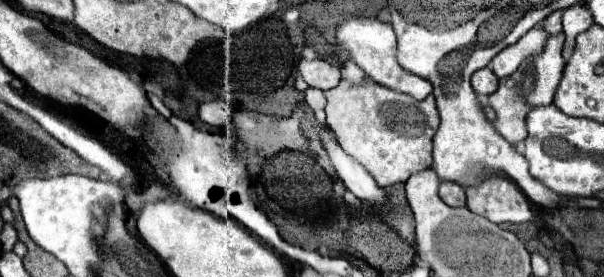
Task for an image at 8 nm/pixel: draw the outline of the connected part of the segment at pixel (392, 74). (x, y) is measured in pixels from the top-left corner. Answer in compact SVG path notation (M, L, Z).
M352 17L348 21L344 21L338 31L336 31L336 39L338 43L350 53L350 59L364 69L364 73L374 79L376 83L388 87L388 89L396 89L402 93L412 95L414 99L422 101L426 95L432 93L432 83L426 79L420 79L414 73L408 73L406 69L400 69L398 61L396 61L396 33L392 29L392 25L382 23L378 19L366 19L366 17Z

